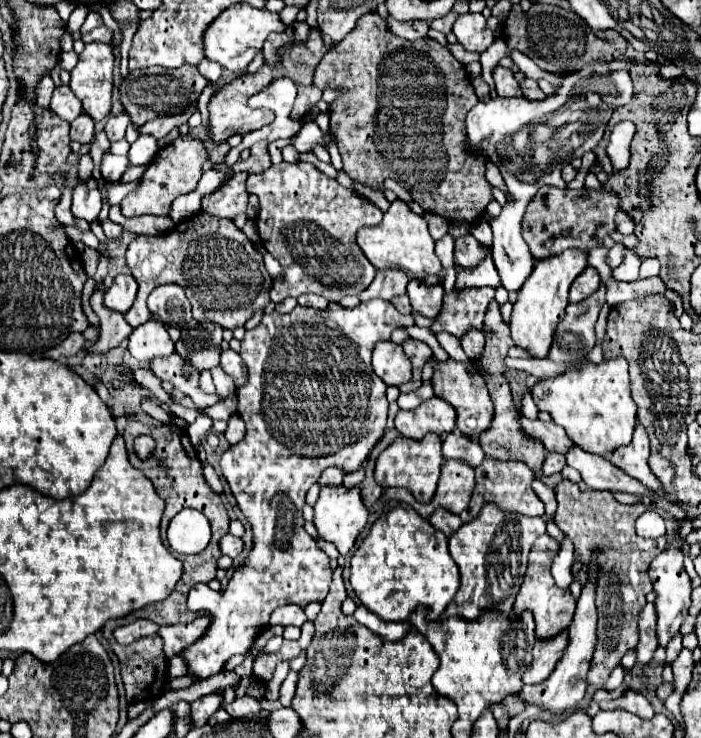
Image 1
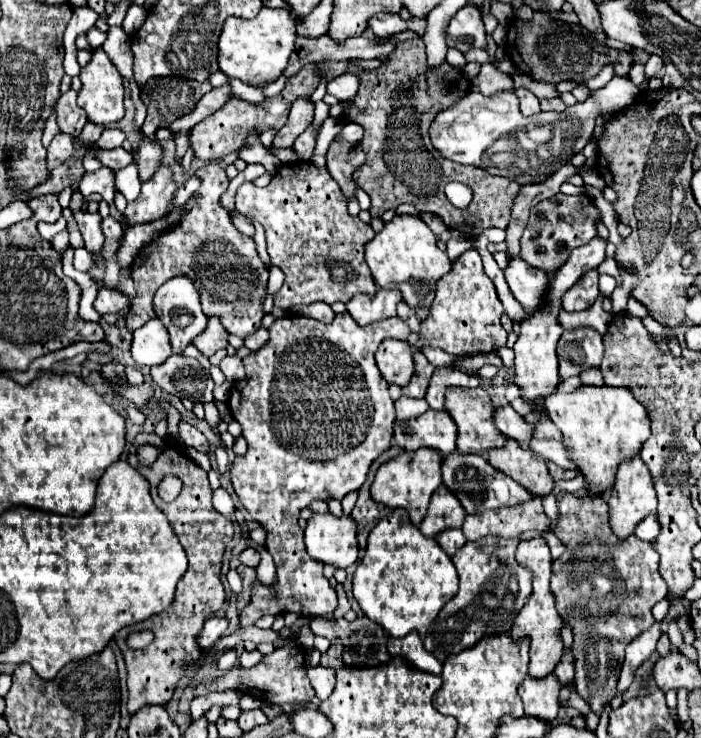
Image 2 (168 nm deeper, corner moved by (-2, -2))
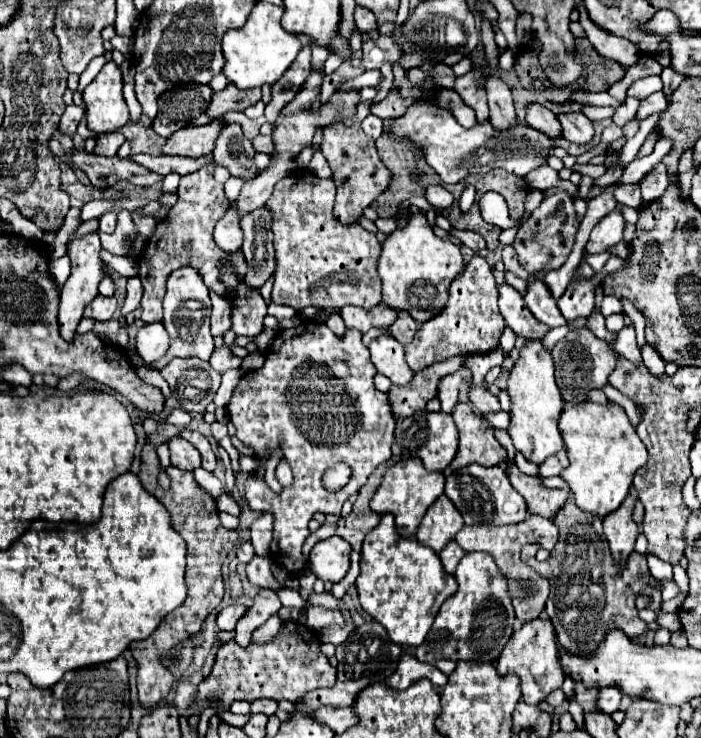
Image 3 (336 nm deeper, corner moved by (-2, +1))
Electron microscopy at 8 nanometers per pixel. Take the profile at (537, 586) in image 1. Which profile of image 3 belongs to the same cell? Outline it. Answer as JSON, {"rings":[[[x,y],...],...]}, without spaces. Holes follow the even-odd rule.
{"rings":[[[543,616],[537,620],[531,620],[523,624],[511,640],[505,644],[499,660],[497,660],[497,672],[499,676],[515,674],[521,680],[521,696],[525,704],[539,704],[543,702],[551,692],[559,690],[565,676],[559,668],[559,652],[557,652],[557,642],[555,642],[555,630],[553,624]]]}

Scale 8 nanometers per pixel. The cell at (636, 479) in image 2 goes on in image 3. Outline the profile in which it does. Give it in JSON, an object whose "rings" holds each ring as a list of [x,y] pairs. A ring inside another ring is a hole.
{"rings":[[[629,494],[625,502],[621,504],[621,508],[611,512],[603,520],[603,532],[609,542],[611,556],[615,556],[619,564],[627,562],[627,556],[631,556],[635,548],[635,540],[637,540],[637,524],[631,518],[633,506],[635,506],[635,498],[633,494]]]}

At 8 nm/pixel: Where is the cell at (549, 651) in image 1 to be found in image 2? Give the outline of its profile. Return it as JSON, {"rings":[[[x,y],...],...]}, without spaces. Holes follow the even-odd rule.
{"rings":[[[555,673],[547,679],[531,679],[531,675],[527,675],[527,679],[519,685],[519,695],[525,705],[525,713],[543,721],[553,721],[559,713],[559,689],[561,683]]]}

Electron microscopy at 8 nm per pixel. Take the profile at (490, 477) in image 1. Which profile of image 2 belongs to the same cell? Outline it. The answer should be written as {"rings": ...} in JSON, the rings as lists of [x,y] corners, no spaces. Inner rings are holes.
{"rings":[[[533,497],[527,503],[519,503],[519,507],[501,507],[495,511],[481,511],[479,515],[467,515],[461,531],[465,533],[467,541],[473,541],[481,539],[483,535],[515,537],[529,529],[541,531],[547,525],[549,521],[541,499]]]}

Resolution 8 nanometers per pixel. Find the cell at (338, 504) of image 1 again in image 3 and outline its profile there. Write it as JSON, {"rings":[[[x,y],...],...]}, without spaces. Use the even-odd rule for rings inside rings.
{"rings":[[[339,536],[321,540],[311,550],[311,572],[323,582],[341,582],[349,570],[349,552],[351,546]]]}

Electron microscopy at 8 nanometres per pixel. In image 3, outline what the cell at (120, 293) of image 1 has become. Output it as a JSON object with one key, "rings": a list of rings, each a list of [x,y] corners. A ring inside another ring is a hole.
{"rings":[[[95,296],[95,300],[85,308],[85,318],[105,322],[111,320],[117,308],[117,300],[113,296]]]}

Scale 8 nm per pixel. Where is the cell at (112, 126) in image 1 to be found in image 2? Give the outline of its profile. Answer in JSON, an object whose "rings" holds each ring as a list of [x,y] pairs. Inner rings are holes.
{"rings":[[[105,129],[103,135],[97,139],[97,145],[101,149],[115,149],[121,147],[123,141],[125,141],[125,133],[121,129]]]}

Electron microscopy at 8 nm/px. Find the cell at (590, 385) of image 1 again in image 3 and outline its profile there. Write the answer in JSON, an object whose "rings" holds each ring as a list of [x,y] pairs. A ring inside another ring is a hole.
{"rings":[[[613,402],[609,404],[565,404],[559,432],[569,450],[569,468],[559,476],[567,482],[575,496],[575,504],[591,514],[605,518],[615,512],[627,498],[633,476],[647,464],[647,448],[639,440],[625,410]]]}

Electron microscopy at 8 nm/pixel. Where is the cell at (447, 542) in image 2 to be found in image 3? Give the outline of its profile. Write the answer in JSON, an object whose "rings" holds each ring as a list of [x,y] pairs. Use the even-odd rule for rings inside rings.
{"rings":[[[451,540],[451,544],[447,544],[447,548],[443,548],[439,552],[439,558],[441,558],[447,574],[455,574],[455,568],[463,556],[465,556],[465,552],[463,552],[463,548],[459,548],[459,544],[455,540]]]}

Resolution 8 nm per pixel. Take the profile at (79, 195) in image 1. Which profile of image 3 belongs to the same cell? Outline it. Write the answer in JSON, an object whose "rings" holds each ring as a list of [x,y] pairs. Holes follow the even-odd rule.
{"rings":[[[85,234],[79,240],[71,240],[67,246],[69,252],[69,260],[71,260],[71,276],[67,278],[67,282],[61,288],[59,294],[59,332],[63,336],[63,340],[67,340],[71,344],[71,340],[75,340],[75,332],[77,332],[77,324],[83,318],[83,310],[85,306],[99,294],[97,286],[101,282],[103,274],[103,260],[99,258],[99,250],[101,250],[101,242],[97,234]]]}

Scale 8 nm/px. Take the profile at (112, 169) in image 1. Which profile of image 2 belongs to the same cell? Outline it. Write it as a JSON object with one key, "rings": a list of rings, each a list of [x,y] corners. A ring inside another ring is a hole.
{"rings":[[[101,167],[93,173],[85,173],[81,183],[79,183],[79,191],[83,193],[83,197],[87,199],[91,193],[99,193],[111,209],[111,215],[121,221],[121,213],[115,209],[113,205],[113,187],[115,187],[115,171],[109,167]]]}

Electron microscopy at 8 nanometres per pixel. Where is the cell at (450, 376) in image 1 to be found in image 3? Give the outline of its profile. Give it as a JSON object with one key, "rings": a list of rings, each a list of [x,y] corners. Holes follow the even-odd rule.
{"rings":[[[459,402],[453,412],[453,420],[459,428],[459,450],[451,462],[451,470],[459,470],[467,464],[499,466],[505,462],[507,452],[493,436],[493,428],[471,410],[469,404]]]}

